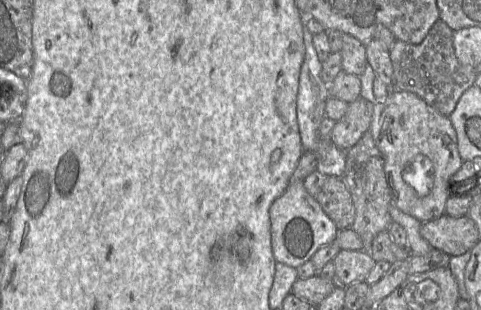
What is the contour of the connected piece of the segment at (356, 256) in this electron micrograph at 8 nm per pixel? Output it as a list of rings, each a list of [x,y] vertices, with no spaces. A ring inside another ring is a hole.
[[[340,250],[332,261],[335,279],[343,287],[365,281],[376,264],[367,250]]]

